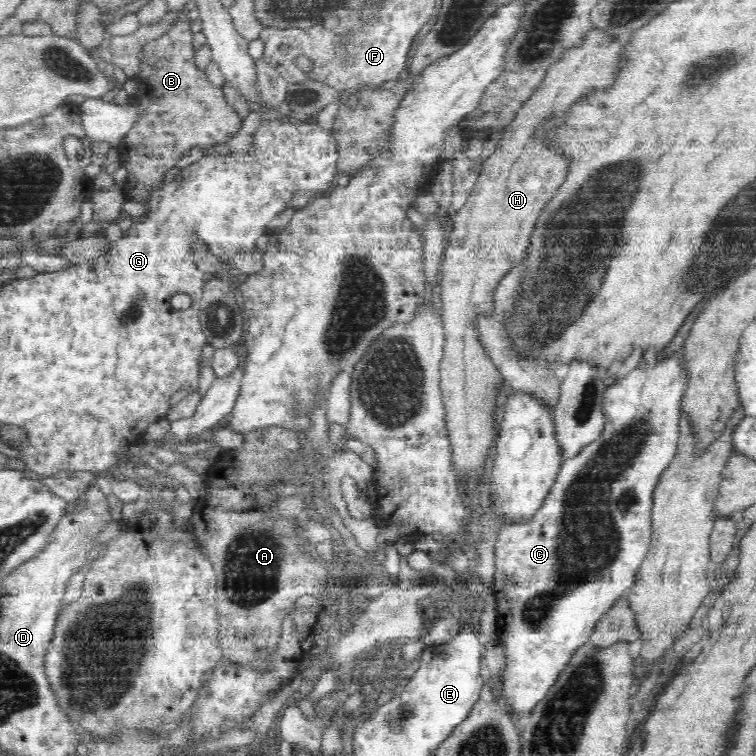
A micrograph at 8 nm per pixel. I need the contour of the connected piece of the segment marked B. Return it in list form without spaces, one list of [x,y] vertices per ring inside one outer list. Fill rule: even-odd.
[[[184,10],[173,16],[160,38],[145,44],[139,53],[139,71],[132,77],[136,86],[129,99],[132,106],[138,109],[138,114],[135,115],[134,125],[121,141],[120,149],[124,160],[120,165],[126,168],[127,178],[121,191],[126,200],[148,208],[152,192],[162,190],[162,186],[166,184],[164,176],[176,162],[187,156],[192,148],[228,143],[240,129],[243,120],[227,104],[224,94],[208,83],[205,69],[196,64],[192,21]]]

